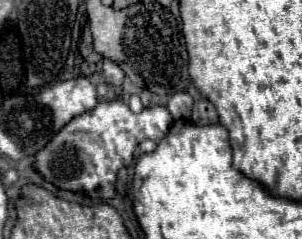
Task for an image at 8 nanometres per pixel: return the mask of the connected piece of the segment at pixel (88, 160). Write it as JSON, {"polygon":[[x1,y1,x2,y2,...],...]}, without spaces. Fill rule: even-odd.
{"polygon":[[122,100,98,102,94,110,84,112,68,122,50,140,50,144,36,154,36,168,48,182,56,184,58,188,84,192,90,198,106,200,114,196,116,172,132,162,134,148,146,139,160,142,170,124,172,116,166,106,152,106,134,113]]}

